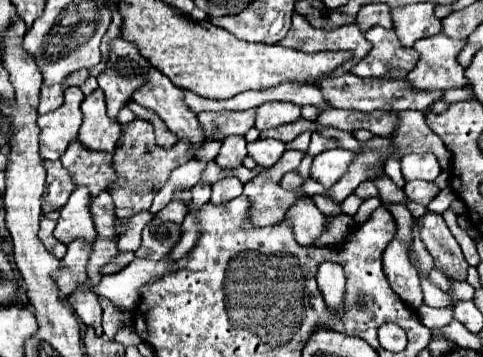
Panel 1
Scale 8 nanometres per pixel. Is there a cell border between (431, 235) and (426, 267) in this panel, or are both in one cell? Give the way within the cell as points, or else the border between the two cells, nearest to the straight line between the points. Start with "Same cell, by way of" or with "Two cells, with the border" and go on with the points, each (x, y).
Two cells, with the border (417, 220), (420, 226), (420, 238), (426, 245), (428, 252), (432, 255), (432, 258), (434, 258), (435, 266)

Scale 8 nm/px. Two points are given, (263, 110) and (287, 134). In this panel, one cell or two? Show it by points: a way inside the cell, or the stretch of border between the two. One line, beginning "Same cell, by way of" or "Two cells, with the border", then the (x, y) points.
Two cells, with the border (259, 131), (277, 128), (278, 126), (289, 124), (290, 122), (295, 122), (296, 120), (299, 120), (301, 117)

